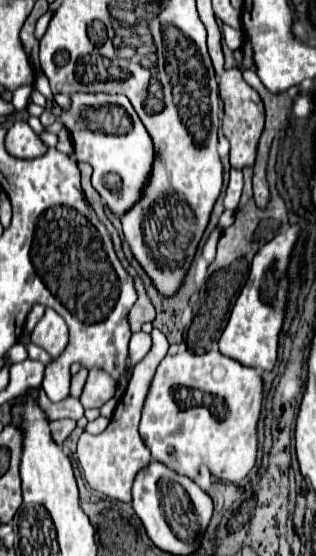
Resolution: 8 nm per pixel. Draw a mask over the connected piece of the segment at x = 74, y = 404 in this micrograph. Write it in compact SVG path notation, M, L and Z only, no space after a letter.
M40 391L40 405L44 409L44 413L48 415L50 421L56 421L56 419L80 419L84 417L84 407L80 405L80 401L72 395L68 395L66 399L62 399L60 403L52 403L48 401L48 397L44 395L44 391Z

